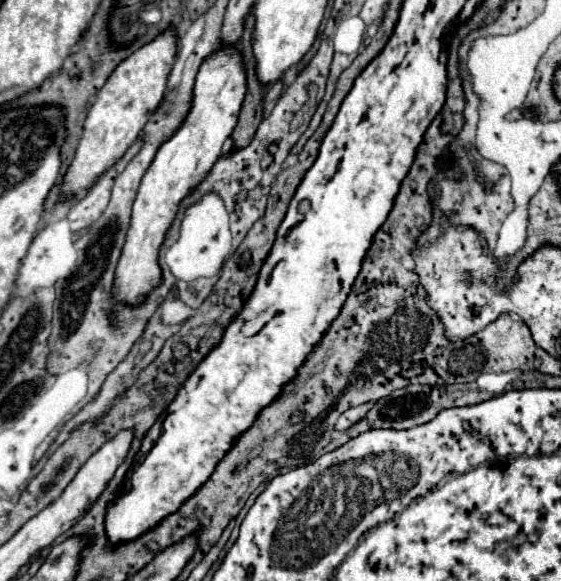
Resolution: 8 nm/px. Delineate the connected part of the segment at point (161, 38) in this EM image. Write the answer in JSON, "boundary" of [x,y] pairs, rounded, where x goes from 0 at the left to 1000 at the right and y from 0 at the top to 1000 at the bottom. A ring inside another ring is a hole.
{"boundary":[[[301,45],[283,62],[276,62],[266,76],[241,86],[230,100],[223,100],[194,131],[187,148],[173,158],[169,179],[159,186],[148,238],[134,262],[134,275],[127,279],[112,334],[137,334],[159,320],[166,320],[184,296],[205,282],[223,258],[248,238],[266,196],[291,176],[291,162],[298,151],[298,138],[316,100],[316,48]]]}

